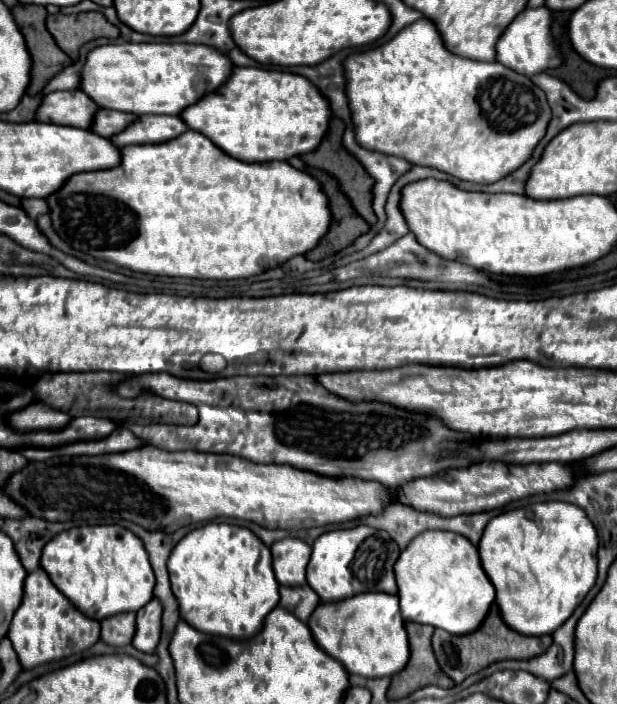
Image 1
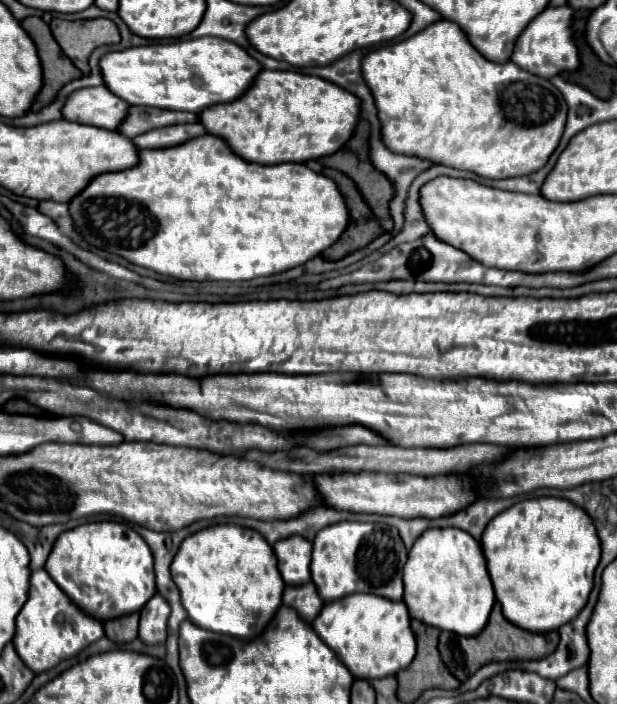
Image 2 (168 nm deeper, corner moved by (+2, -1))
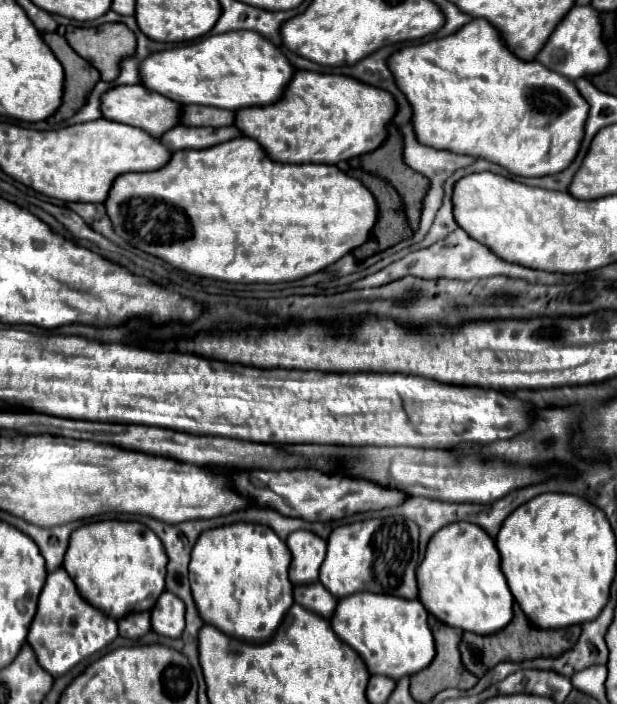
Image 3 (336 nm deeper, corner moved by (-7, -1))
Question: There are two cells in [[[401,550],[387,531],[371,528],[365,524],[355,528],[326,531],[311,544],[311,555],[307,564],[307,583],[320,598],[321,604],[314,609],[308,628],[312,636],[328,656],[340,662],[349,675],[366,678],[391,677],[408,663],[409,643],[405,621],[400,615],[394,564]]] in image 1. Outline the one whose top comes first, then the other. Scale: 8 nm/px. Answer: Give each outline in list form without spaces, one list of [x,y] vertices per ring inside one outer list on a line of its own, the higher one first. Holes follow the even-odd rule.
[[[365,524],[326,531],[311,544],[307,583],[321,602],[336,602],[368,592],[397,594],[394,564],[401,550],[387,531]]]
[[[368,592],[336,602],[321,602],[307,625],[318,647],[340,662],[349,675],[391,677],[408,663],[409,643],[397,594]]]

